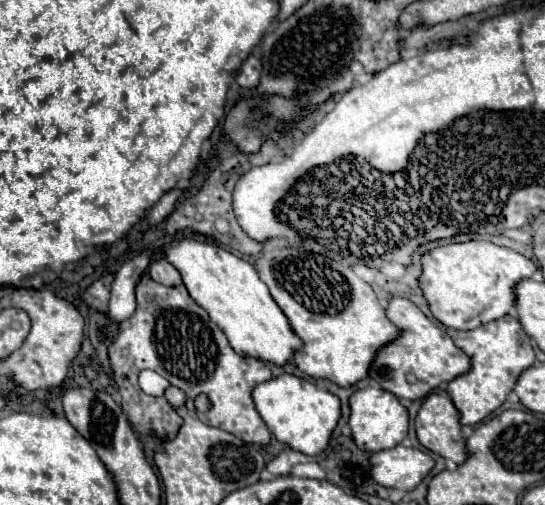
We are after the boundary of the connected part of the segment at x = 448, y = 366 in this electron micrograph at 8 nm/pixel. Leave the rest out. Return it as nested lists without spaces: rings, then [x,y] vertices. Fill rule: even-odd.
[[[394,296],[386,306],[386,316],[400,330],[400,336],[376,352],[368,370],[368,378],[374,384],[398,398],[418,400],[428,396],[442,382],[450,382],[452,378],[468,372],[470,358],[452,342],[452,338],[442,328],[428,320],[416,304],[406,298]],[[408,374],[412,374],[416,380],[408,382]]]

